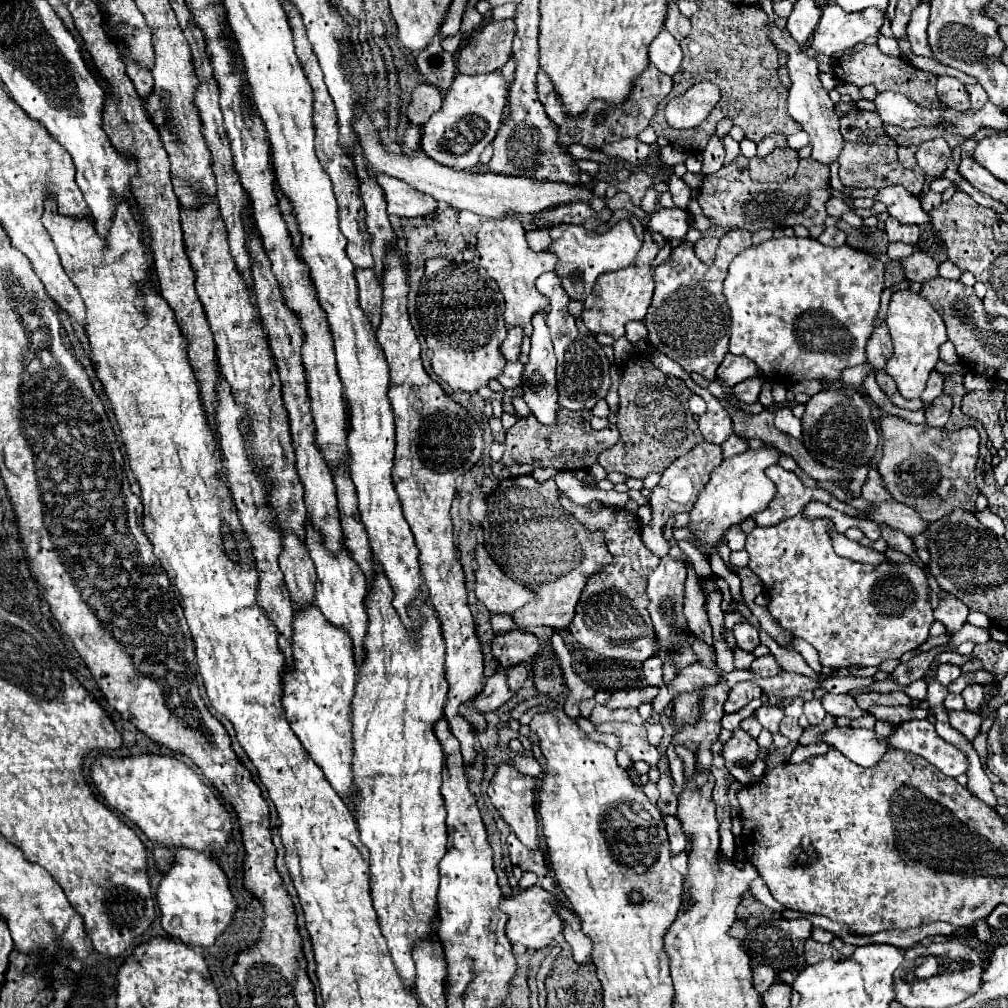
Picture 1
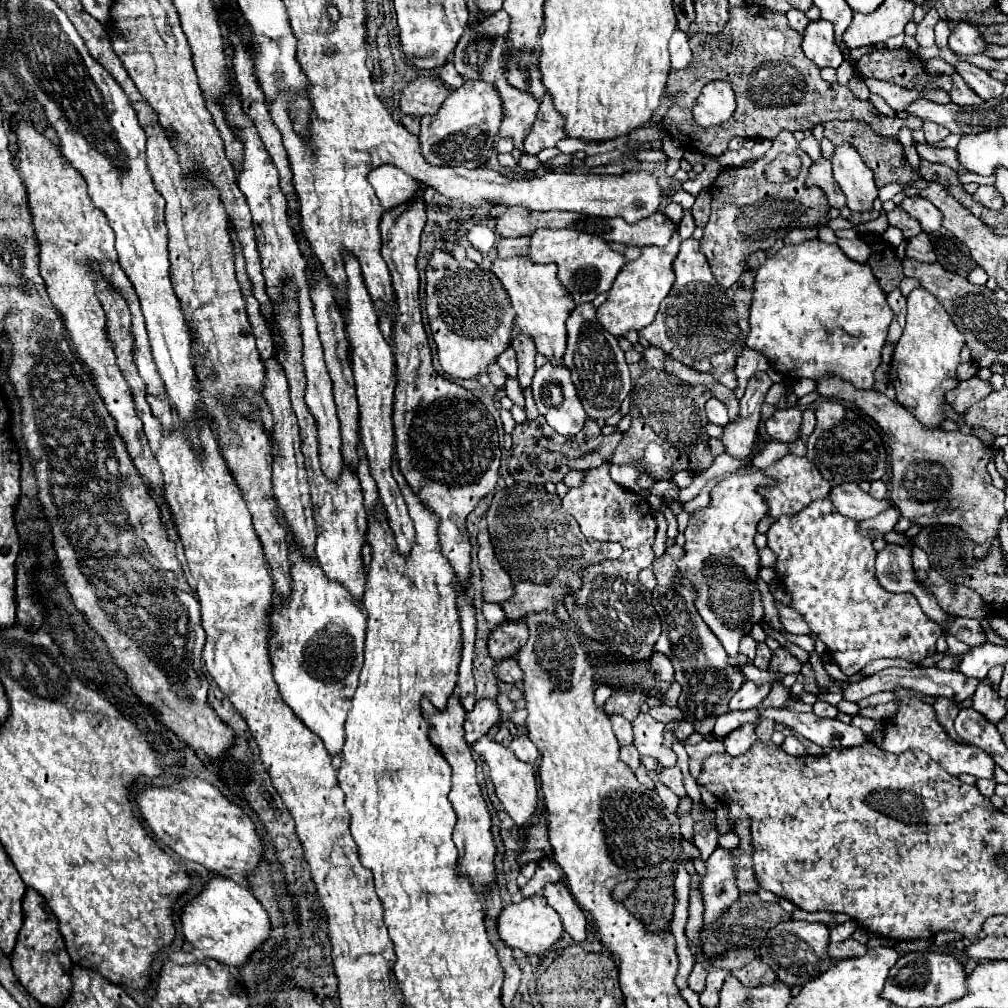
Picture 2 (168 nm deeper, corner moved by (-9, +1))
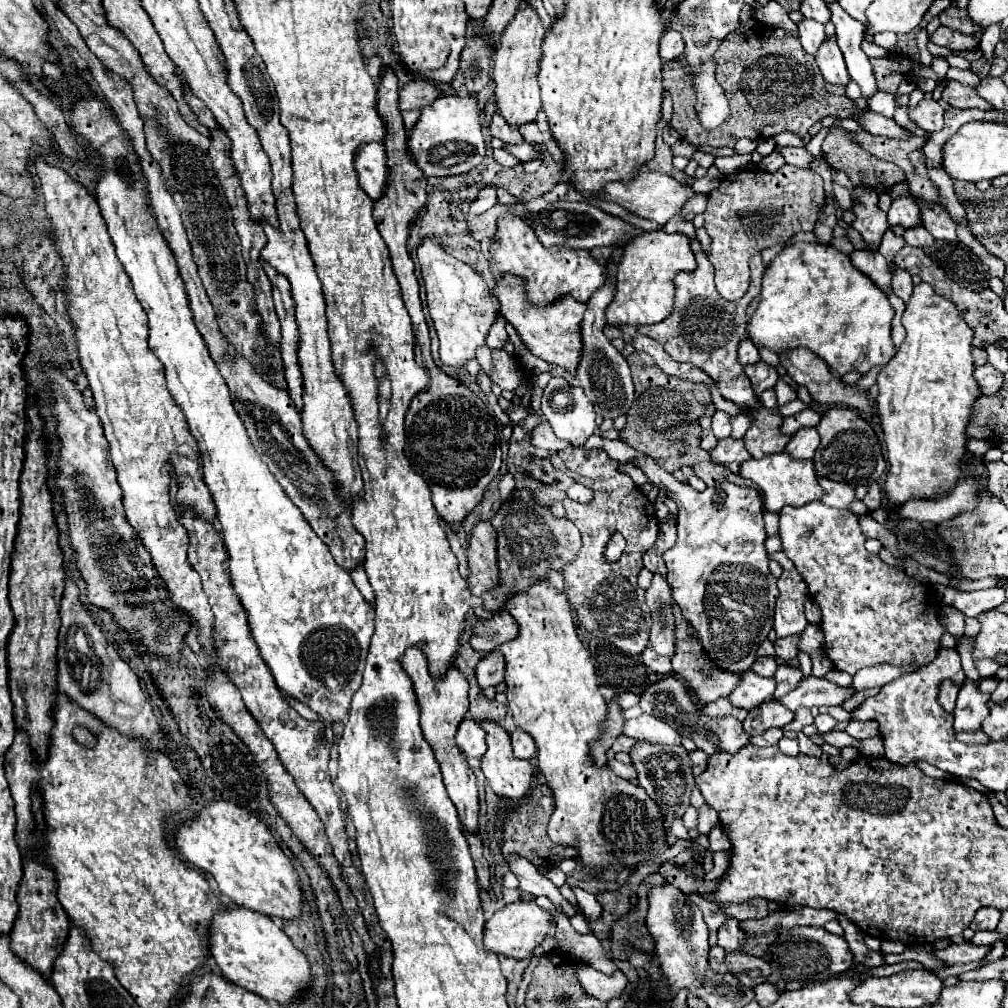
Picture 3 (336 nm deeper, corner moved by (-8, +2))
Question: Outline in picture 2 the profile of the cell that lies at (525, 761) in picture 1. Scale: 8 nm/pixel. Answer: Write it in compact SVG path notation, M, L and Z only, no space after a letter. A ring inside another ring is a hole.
M517 736L511 742L511 750L515 752L515 756L521 762L527 762L527 764L533 764L535 766L537 760L539 760L539 750L537 750L537 746L527 736Z

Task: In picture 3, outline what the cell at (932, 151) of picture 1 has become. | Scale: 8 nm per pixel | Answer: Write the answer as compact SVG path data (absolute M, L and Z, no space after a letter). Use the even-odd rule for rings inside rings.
M922 99L914 109L908 111L908 117L924 131L934 133L944 125L944 107L934 99Z

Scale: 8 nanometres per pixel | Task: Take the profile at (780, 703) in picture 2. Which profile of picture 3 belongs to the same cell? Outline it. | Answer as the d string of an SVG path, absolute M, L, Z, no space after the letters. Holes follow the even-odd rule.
M780 665L778 671L776 671L776 675L774 675L774 679L778 683L776 691L774 691L774 697L780 697L780 695L790 693L798 685L798 681L802 679L802 671L800 671L800 667Z

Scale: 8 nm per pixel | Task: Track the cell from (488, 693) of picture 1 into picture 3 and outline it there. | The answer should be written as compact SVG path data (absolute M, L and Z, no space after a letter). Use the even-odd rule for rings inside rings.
M466 719L460 723L456 731L456 745L462 749L466 759L480 759L482 753L486 753L486 741L484 741L484 731L480 723L474 719Z

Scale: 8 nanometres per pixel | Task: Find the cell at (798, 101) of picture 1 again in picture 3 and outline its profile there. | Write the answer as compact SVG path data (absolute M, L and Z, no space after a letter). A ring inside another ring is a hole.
M856 187L858 205L854 205L856 221L852 223L852 227L862 235L868 251L878 251L882 235L890 225L886 221L886 213L878 207L878 195L864 193L864 189L866 187Z

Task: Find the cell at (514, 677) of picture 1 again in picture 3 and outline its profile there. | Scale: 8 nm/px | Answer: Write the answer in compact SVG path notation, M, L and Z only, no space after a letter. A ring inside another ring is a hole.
M498 649L486 653L486 655L478 661L478 665L476 665L478 685L480 685L482 689L498 685L500 681L504 681L504 669L506 669L506 661L504 661L504 657L502 657L502 653L500 653Z

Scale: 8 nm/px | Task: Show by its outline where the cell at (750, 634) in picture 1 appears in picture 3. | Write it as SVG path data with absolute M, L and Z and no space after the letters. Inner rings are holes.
M760 657L754 665L752 665L752 669L754 669L754 673L758 673L758 675L762 675L762 677L774 677L774 671L776 671L776 659L774 657Z

